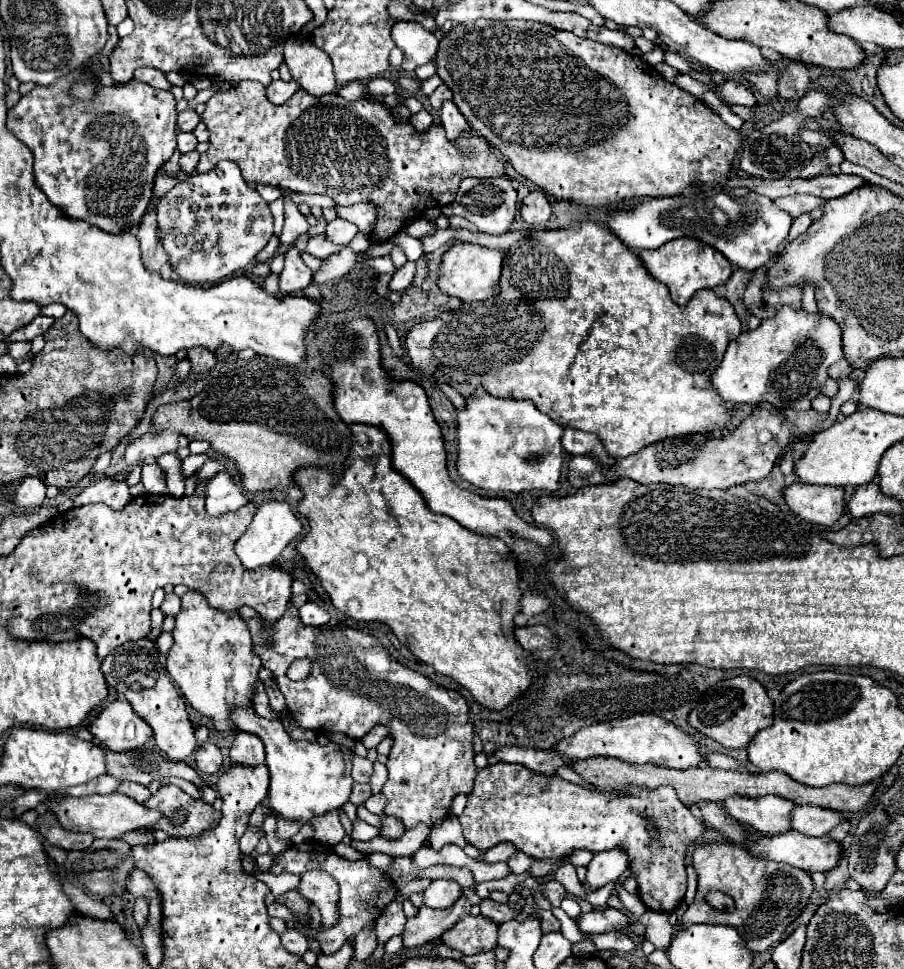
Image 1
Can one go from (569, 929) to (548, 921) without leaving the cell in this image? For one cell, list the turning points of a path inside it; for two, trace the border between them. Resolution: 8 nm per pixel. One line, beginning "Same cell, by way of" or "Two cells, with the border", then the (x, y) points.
Two cells, with the border (552, 910), (552, 913), (561, 921), (561, 932)

